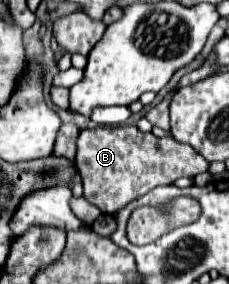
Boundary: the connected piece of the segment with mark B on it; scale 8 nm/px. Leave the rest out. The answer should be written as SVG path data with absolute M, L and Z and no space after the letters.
M98 126L94 130L86 128L78 136L78 152L76 152L76 166L84 182L84 198L98 206L104 214L116 214L122 210L128 202L144 196L148 190L162 186L162 184L174 184L174 180L182 176L194 178L200 172L208 170L208 162L190 146L176 142L172 136L156 138L154 134L144 134L136 126Z

